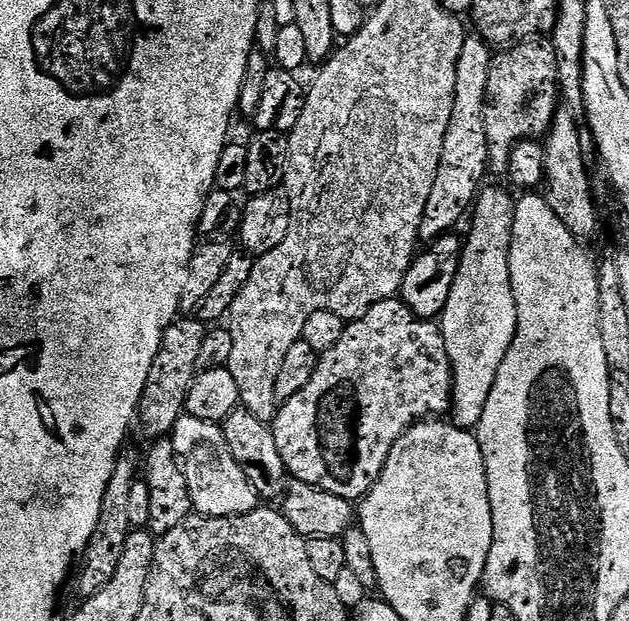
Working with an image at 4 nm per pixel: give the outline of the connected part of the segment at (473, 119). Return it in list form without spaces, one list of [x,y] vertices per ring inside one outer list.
[[[475,35],[466,36],[455,75],[455,103],[451,111],[451,123],[443,139],[443,155],[439,163],[439,171],[435,175],[435,187],[431,187],[431,199],[427,199],[427,207],[423,211],[421,220],[420,240],[422,242],[432,243],[444,233],[454,232],[458,228],[456,225],[461,220],[462,222],[466,220],[482,188],[481,180],[485,177],[485,169],[490,168],[487,135],[483,127],[483,111],[489,91],[487,75],[490,60],[490,46]]]

